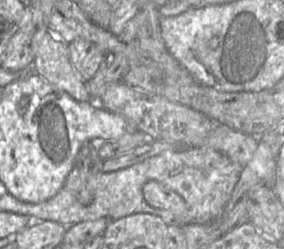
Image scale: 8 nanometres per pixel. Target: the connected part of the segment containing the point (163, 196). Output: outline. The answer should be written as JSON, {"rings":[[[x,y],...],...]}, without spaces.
{"rings":[[[153,180],[145,183],[142,191],[145,201],[150,206],[174,215],[173,225],[185,226],[191,223],[186,202],[174,191]]]}

